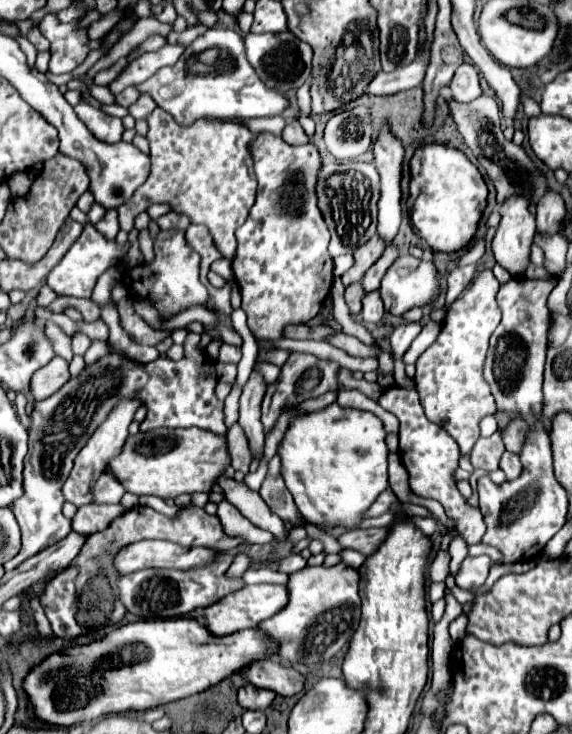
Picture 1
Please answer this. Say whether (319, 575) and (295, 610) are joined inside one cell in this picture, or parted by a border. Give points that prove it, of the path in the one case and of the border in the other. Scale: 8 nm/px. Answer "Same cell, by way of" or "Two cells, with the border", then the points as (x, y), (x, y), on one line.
Same cell, by way of (310, 578)

